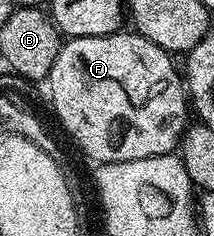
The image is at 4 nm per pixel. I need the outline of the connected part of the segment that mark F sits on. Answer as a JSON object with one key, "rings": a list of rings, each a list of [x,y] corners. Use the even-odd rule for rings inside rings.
{"rings":[[[125,33],[68,39],[59,56],[55,56],[55,64],[51,64],[47,79],[49,98],[62,128],[93,164],[134,162],[174,153],[187,129],[185,117],[191,114],[187,105],[187,87],[178,63],[177,66],[173,63],[176,62],[174,55],[159,48],[159,44],[151,44],[151,40],[142,34]]]}

